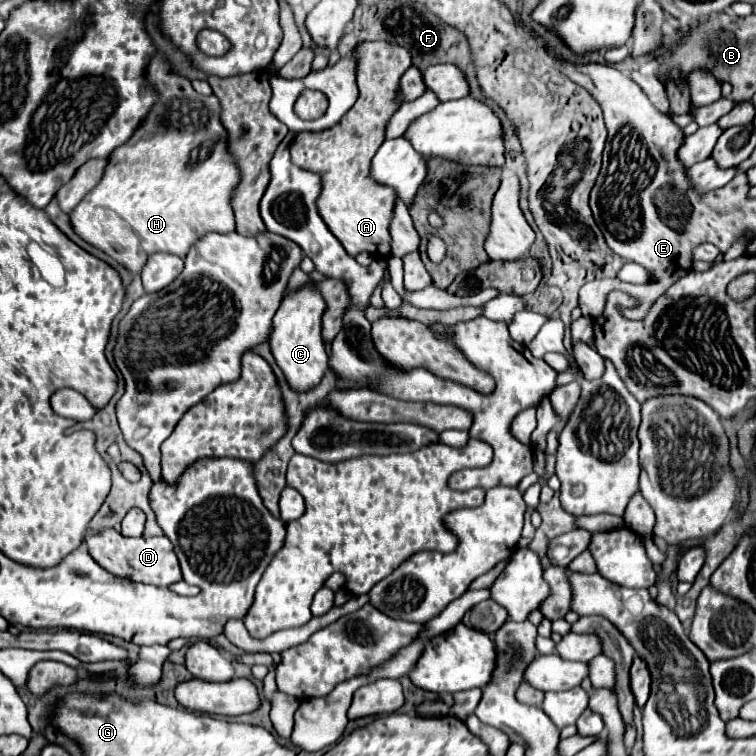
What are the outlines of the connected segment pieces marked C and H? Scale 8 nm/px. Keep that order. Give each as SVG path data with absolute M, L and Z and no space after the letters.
M309 281L301 289L295 289L293 293L285 295L281 307L273 317L273 333L269 337L269 345L279 367L283 369L287 381L295 391L309 391L311 387L315 387L329 367L325 341L321 337L321 317L325 307L327 305L321 291Z
M163 53L155 55L147 67L147 79L151 81L151 85L159 91L161 99L159 103L153 107L153 113L149 113L149 117L143 121L143 125L137 129L137 133L131 137L131 141L119 149L115 149L115 153L111 153L109 157L109 165L107 165L107 173L103 177L103 181L99 181L99 185L73 209L71 213L71 225L73 229L85 239L89 241L91 245L103 249L107 255L111 255L115 261L119 261L121 265L125 265L131 273L139 273L147 261L147 257L155 251L167 251L167 253L175 253L179 257L185 257L189 247L199 241L199 237L211 233L211 231L217 231L217 233L231 233L235 231L235 217L233 217L233 207L231 207L231 197L233 197L233 191L235 187L239 185L241 181L241 173L239 173L239 165L235 161L235 157L229 153L227 149L227 129L223 127L221 123L221 103L215 95L199 95L193 87L191 87L191 81L177 75L173 69L171 69L171 63L165 59Z

